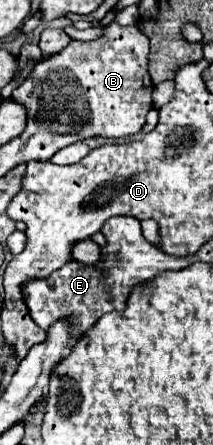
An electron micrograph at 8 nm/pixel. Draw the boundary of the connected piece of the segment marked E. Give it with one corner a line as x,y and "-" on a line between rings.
132,216
112,217
105,222
100,232
106,237
106,245
100,249
98,263
86,265
72,259
54,271
54,275
46,279
30,279
22,285
22,295
30,317
44,331
50,327
50,323
54,323
54,319
60,319
62,315
78,315
78,327
74,327
72,343
76,343
78,337
82,337
104,313
124,309
128,293
134,285
152,279
156,273
184,269
190,265
190,255
168,255
148,243
142,234
140,221

